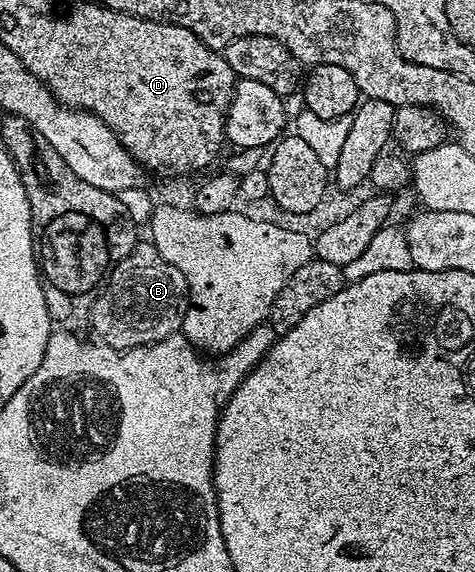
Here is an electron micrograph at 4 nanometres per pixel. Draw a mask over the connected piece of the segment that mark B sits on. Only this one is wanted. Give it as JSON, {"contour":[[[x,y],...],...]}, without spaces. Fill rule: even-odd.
{"contour":[[[140,241],[129,255],[117,258],[106,276],[102,292],[94,299],[90,331],[116,351],[150,347],[168,335],[177,334],[188,308],[188,282],[183,273],[158,253],[151,242]]]}

